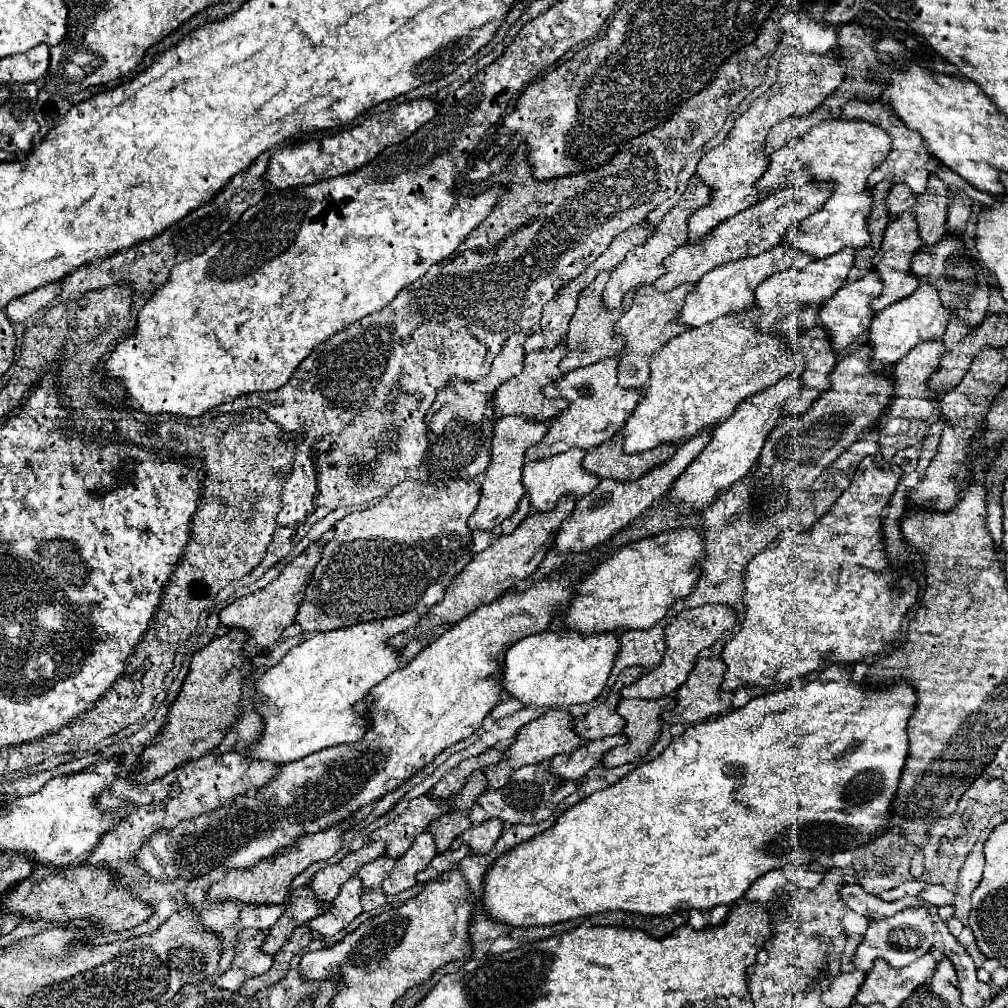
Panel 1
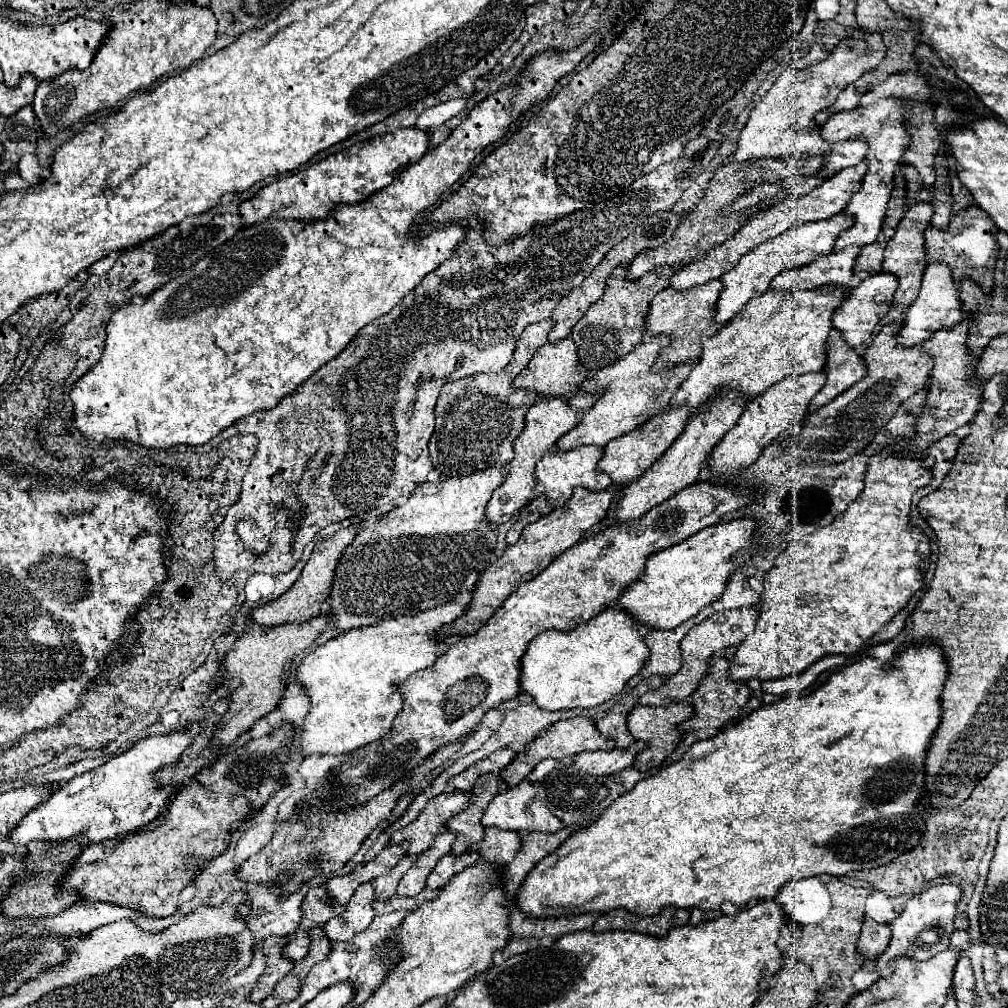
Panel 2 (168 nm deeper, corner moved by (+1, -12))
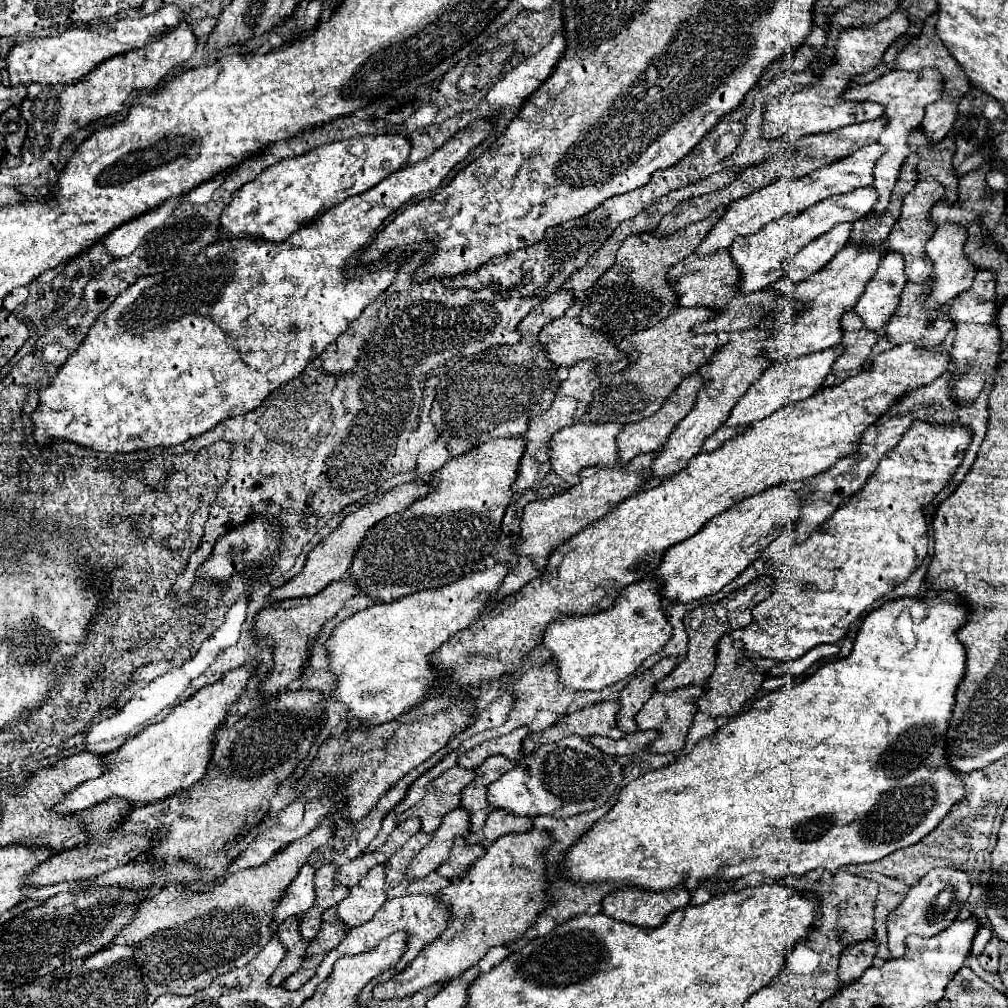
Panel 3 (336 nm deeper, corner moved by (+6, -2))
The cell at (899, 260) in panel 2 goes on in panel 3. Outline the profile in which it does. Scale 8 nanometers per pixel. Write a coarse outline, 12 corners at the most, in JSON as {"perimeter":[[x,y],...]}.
{"perimeter":[[923,178],[903,198],[887,242],[903,254],[905,276],[921,284],[931,274],[925,242],[935,226],[929,210],[943,186]]}

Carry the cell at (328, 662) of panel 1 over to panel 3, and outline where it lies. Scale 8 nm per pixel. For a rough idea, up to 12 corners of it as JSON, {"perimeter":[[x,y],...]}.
{"perimeter":[[497,562],[365,608],[325,642],[349,726],[409,712],[429,654],[501,586]]}

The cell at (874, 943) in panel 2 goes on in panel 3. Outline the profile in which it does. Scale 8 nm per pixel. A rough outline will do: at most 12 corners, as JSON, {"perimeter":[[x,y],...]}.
{"perimeter":[[875,940],[849,944],[839,960],[843,984],[857,980],[877,954]]}

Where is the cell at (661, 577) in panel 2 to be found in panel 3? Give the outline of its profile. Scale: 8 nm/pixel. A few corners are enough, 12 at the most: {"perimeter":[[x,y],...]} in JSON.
{"perimeter":[[789,484],[665,550],[663,598],[719,592],[799,520]]}

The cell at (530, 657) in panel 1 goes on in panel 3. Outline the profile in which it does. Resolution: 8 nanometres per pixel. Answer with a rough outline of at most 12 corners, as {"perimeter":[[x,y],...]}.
{"perimeter":[[661,584],[609,610],[551,622],[563,688],[603,690],[659,652]]}

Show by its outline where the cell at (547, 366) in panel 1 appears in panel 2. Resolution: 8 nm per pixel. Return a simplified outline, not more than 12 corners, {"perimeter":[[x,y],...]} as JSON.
{"perimeter":[[576,342],[544,344],[514,388],[570,396],[580,412],[602,392],[582,392],[594,374],[578,366]]}

